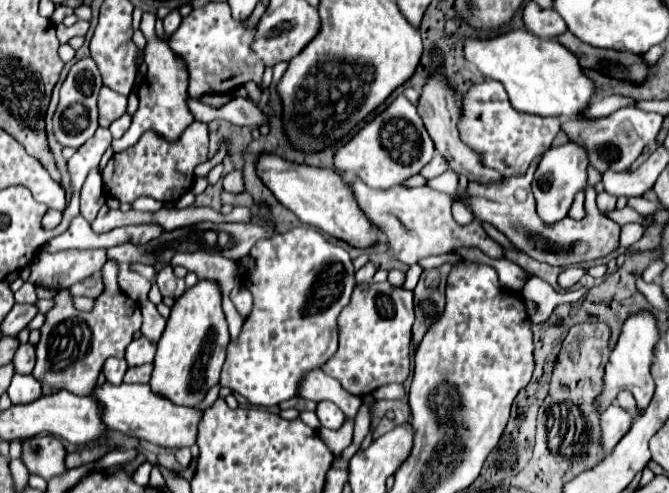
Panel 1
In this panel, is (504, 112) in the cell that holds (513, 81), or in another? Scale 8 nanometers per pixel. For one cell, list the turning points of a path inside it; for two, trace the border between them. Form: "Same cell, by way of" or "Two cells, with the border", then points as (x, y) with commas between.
Two cells, with the border (482, 80), (494, 80), (502, 83), (512, 107), (518, 111), (544, 117), (560, 116), (561, 118)

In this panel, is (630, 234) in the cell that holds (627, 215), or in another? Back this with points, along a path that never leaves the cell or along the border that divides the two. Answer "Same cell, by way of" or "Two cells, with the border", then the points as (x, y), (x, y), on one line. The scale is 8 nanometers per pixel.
Two cells, with the border (621, 227), (624, 227), (624, 225), (628, 225), (629, 223), (639, 223), (640, 225), (643, 225), (643, 227), (645, 228)

